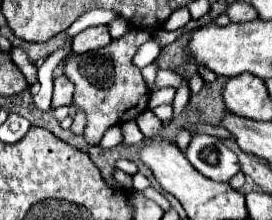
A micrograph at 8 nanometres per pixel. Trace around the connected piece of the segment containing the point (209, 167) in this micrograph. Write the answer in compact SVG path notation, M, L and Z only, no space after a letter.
M194 135L188 145L186 159L196 171L212 181L228 183L240 171L236 153L212 135Z

